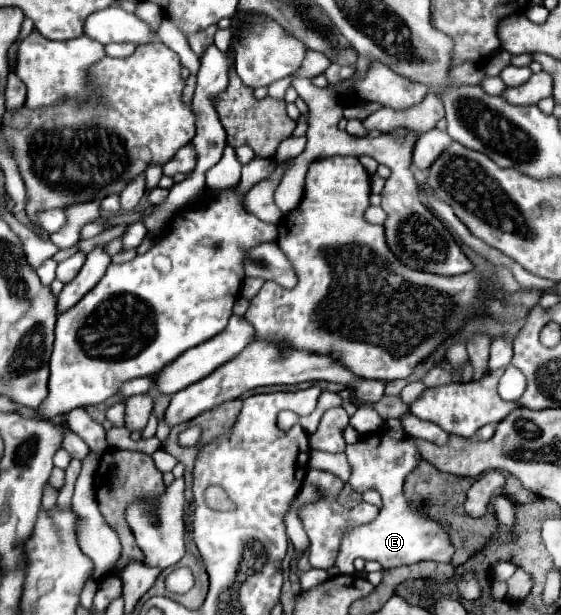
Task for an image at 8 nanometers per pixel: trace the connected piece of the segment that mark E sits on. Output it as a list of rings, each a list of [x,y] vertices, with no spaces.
[[[370,434],[360,438],[356,444],[346,446],[344,454],[348,456],[351,466],[351,474],[348,483],[358,493],[376,488],[382,496],[382,510],[376,516],[376,520],[368,524],[348,526],[340,544],[340,552],[336,558],[336,566],[342,574],[352,574],[352,562],[354,558],[364,560],[378,560],[384,568],[396,568],[404,564],[416,564],[422,560],[436,560],[436,562],[450,562],[454,548],[448,542],[446,532],[436,524],[426,520],[424,516],[416,514],[416,510],[410,510],[410,504],[404,498],[402,484],[404,478],[418,466],[420,452],[412,444],[410,438],[404,438],[400,442],[390,440],[386,434]]]

